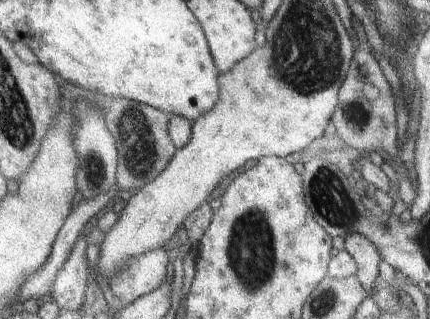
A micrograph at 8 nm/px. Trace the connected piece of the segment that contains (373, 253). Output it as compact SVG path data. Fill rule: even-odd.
M349 234L345 241L347 252L357 262L356 275L359 282L363 284L368 294L373 294L375 282L379 278L379 262L382 260L377 248L363 234Z

